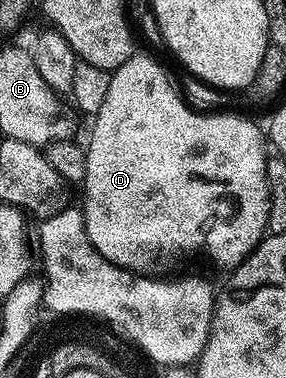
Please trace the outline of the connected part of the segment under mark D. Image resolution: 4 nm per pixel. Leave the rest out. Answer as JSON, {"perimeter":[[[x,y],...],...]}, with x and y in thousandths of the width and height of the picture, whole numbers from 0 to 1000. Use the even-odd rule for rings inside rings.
{"perimeter":[[[472,140],[385,196],[360,288],[346,288],[346,299],[322,307],[318,325],[325,325],[325,349],[315,352],[311,378],[304,376],[297,389],[304,415],[304,468],[290,487],[297,614],[318,648],[332,648],[332,659],[374,690],[388,690],[434,717],[524,733],[563,733],[580,722],[605,722],[598,717],[629,701],[643,675],[720,675],[738,693],[762,696],[790,712],[811,712],[836,704],[927,630],[941,606],[941,492],[927,444],[934,378],[920,365],[916,339],[909,347],[878,317],[853,315],[843,304],[699,304],[696,296],[671,294],[619,254],[619,241],[591,222],[573,183],[528,148]]]}

